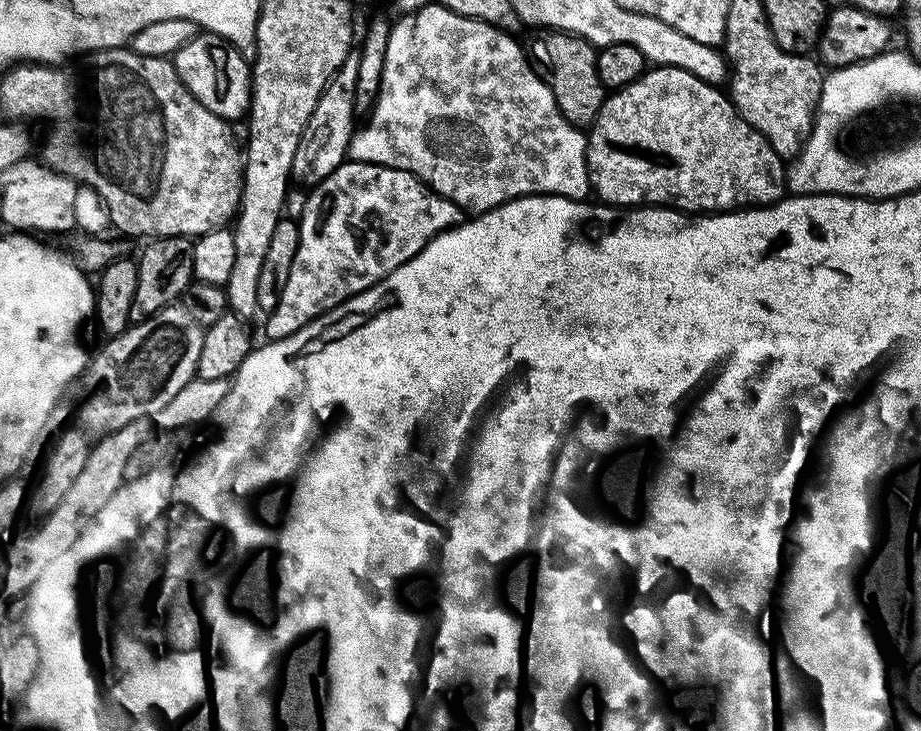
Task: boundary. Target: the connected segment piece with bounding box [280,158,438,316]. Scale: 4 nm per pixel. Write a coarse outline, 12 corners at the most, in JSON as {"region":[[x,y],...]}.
{"region":[[337,163],[309,194],[282,312],[320,316],[438,230],[437,197],[395,168]]}

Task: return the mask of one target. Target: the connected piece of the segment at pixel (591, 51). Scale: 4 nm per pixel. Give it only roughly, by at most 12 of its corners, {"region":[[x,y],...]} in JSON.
{"region":[[572,33],[532,44],[558,110],[590,129],[606,97],[595,47]]}

